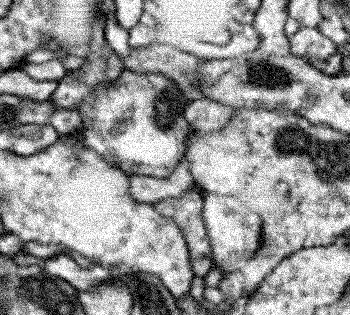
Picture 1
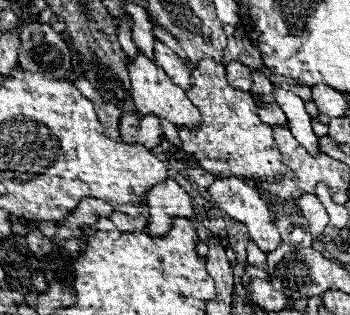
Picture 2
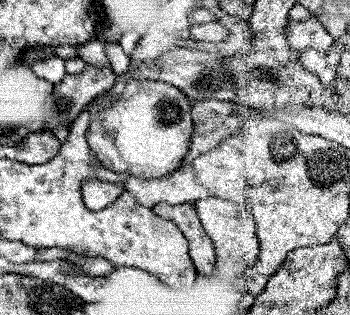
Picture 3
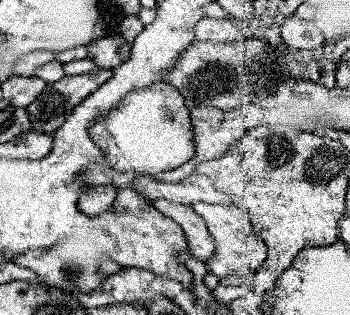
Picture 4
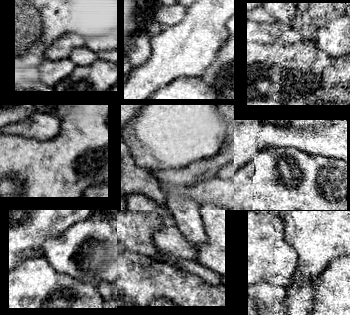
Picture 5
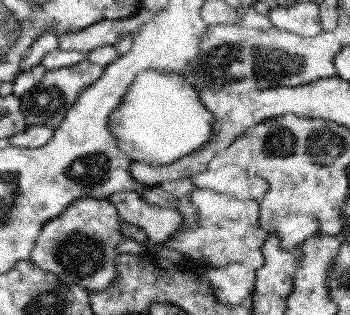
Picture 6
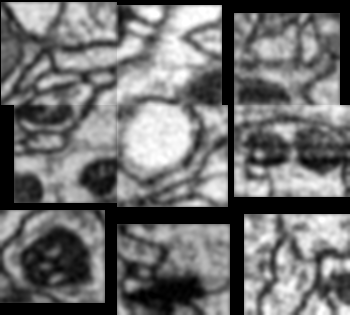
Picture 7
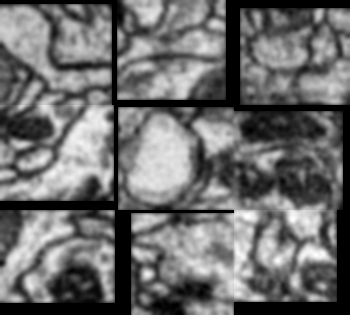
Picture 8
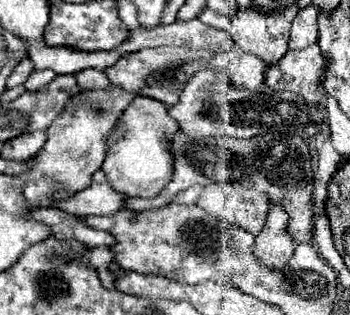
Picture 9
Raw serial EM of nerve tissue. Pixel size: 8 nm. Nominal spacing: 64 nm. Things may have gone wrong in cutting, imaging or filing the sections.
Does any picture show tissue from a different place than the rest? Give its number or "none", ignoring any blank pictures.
2

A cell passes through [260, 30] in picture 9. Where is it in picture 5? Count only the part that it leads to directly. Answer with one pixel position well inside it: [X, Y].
[339, 36]

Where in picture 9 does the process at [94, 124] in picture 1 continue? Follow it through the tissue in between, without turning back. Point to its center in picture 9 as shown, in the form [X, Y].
[138, 165]

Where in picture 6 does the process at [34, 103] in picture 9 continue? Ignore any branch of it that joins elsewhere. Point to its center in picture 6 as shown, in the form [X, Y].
[46, 105]

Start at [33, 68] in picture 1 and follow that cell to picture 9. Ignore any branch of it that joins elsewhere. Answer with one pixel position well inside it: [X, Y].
[40, 78]

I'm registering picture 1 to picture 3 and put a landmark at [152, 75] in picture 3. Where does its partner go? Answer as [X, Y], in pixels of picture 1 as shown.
[155, 71]

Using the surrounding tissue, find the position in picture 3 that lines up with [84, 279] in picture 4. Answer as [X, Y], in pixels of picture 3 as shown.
[84, 276]

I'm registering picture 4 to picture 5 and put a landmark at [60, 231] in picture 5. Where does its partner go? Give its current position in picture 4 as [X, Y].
[38, 248]

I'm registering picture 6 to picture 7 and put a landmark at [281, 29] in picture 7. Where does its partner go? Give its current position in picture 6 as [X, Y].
[296, 0]

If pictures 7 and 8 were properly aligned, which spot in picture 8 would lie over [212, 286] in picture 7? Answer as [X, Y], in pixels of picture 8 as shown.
[227, 294]

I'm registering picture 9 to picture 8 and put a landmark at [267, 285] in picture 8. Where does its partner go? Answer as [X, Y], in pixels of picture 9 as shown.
[257, 290]

